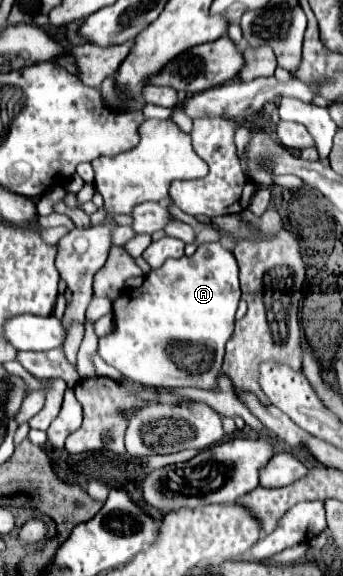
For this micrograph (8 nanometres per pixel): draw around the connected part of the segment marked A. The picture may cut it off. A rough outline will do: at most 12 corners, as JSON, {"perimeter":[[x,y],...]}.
{"perimeter":[[225,243],[113,301],[99,355],[141,385],[217,391],[241,299]]}

